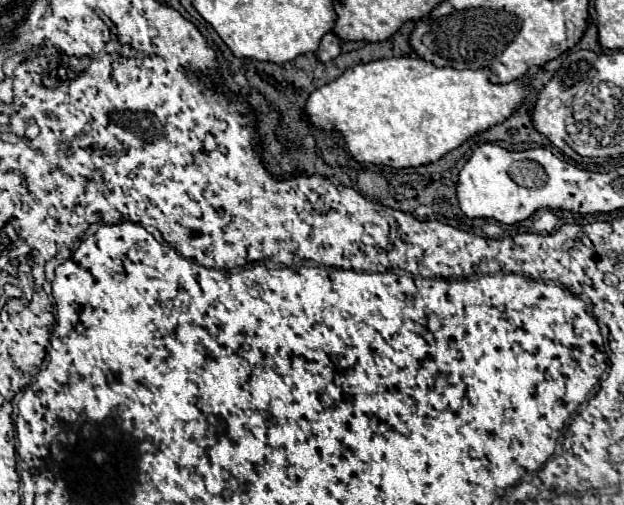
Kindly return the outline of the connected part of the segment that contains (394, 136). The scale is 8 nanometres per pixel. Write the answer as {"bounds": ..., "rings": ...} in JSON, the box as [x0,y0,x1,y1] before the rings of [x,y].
{"bounds":[305,57,527,169],"rings":[[[391,57],[361,63],[309,95],[305,103],[305,121],[317,131],[339,133],[343,149],[359,163],[387,165],[395,169],[421,167],[441,159],[451,149],[457,149],[471,135],[501,123],[525,99],[527,87],[521,79],[505,85],[493,85],[489,75],[491,73],[487,69],[457,71],[451,67],[435,67],[433,63],[417,57]]]}

